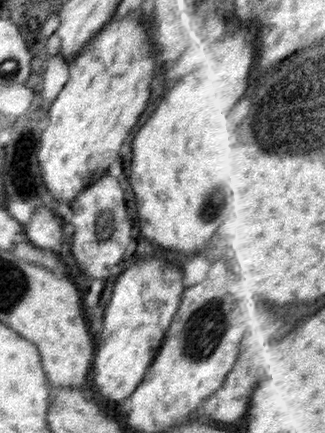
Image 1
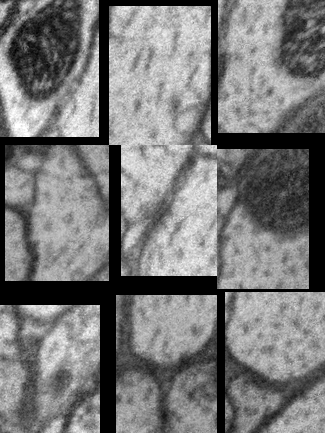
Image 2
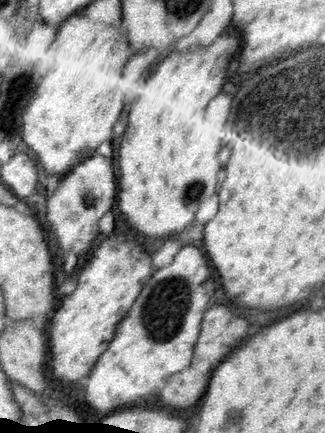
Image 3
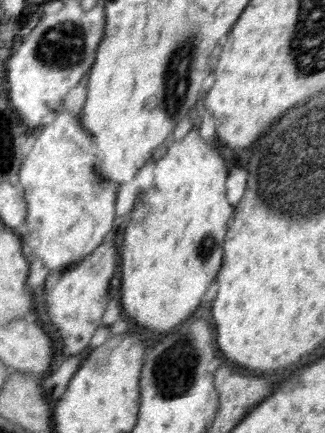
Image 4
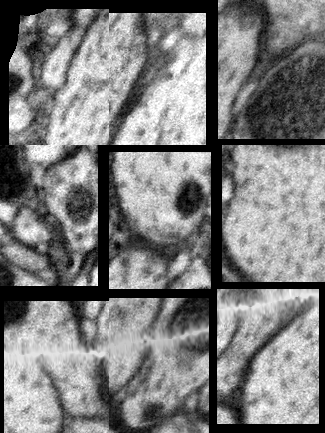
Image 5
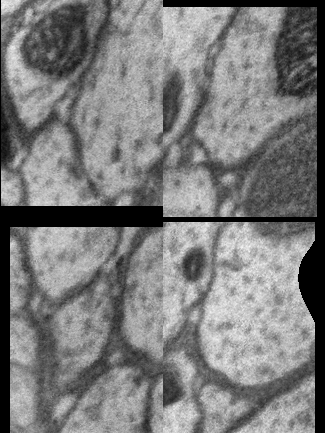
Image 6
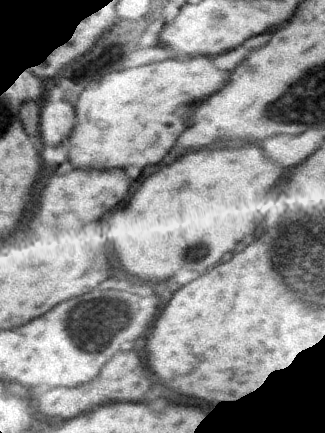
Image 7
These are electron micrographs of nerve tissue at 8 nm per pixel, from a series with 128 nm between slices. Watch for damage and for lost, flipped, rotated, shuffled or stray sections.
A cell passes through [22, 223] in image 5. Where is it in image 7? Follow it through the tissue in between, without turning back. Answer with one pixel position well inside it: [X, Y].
[58, 120]

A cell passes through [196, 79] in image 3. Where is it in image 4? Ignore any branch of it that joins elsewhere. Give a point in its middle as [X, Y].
[173, 248]

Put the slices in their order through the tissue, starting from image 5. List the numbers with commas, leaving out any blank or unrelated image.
5, 1, 3, 7, 4, 6, 2

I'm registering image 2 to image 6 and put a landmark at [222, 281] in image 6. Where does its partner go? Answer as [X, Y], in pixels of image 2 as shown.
[230, 266]

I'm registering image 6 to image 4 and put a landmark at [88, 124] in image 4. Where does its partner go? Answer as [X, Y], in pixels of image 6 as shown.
[88, 113]

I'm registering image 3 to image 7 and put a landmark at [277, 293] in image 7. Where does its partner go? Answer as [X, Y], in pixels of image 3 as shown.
[282, 182]

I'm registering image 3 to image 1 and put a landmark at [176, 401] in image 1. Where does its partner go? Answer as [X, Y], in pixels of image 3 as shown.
[140, 365]

